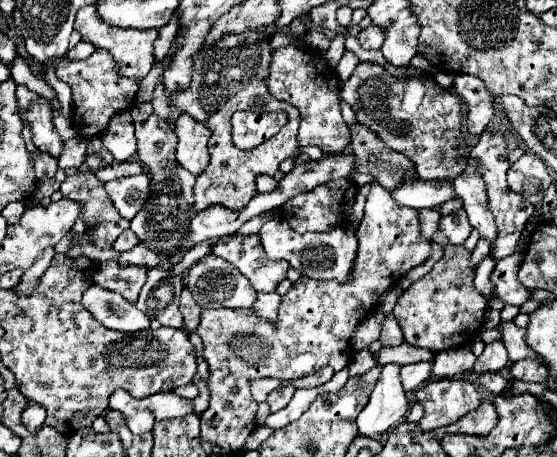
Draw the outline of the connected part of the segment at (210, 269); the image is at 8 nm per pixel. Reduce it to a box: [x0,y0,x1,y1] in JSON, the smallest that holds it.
[188,255,256,309]

